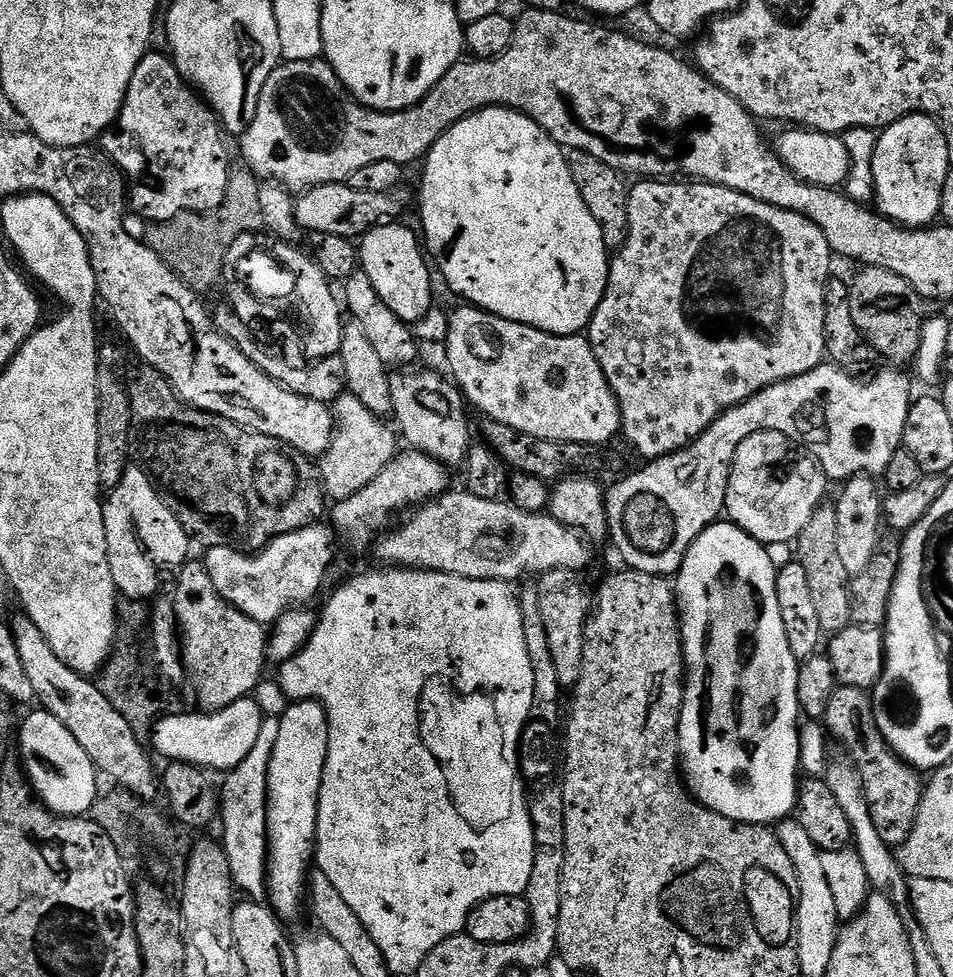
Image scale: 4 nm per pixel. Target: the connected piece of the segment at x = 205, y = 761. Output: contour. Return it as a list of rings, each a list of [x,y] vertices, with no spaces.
[[[252,696],[242,698],[220,712],[198,714],[174,712],[153,728],[152,742],[167,761],[193,764],[212,772],[231,772],[247,760],[258,742],[265,718],[259,699]]]

